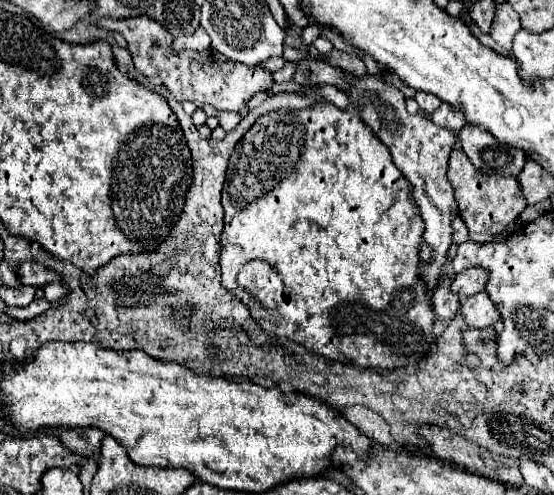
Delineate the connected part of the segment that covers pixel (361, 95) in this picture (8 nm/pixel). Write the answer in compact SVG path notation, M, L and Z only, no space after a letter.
M347 73L347 77L351 79L353 89L349 89L345 93L349 95L351 103L357 103L361 107L361 111L359 111L361 119L389 147L393 163L405 175L409 185L413 187L415 203L419 205L421 217L425 221L423 241L433 251L429 265L421 267L421 271L419 271L419 277L423 279L423 283L427 287L427 295L431 295L439 285L443 265L447 263L447 251L453 243L451 219L457 215L457 203L453 199L453 187L447 181L445 173L447 173L449 151L455 143L455 135L453 135L453 131L431 123L431 119L427 119L423 113L409 115L405 109L405 95L399 89L395 89L391 83L385 83L373 75L353 77Z

